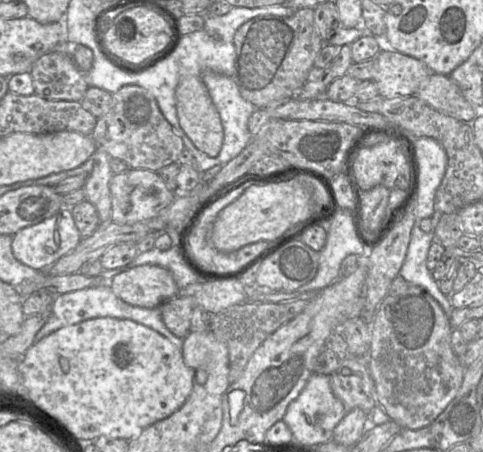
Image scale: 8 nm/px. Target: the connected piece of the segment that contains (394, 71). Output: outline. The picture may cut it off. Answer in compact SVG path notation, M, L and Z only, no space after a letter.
M380 51L376 59L378 73L373 80L377 84L380 95L385 99L407 97L415 94L422 81L432 73L422 61L398 51Z

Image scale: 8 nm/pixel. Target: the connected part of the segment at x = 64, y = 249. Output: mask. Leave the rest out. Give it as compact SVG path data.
M63 208L54 216L15 233L12 236L12 252L21 263L33 269L42 270L50 267L60 257L73 250L81 239L70 208Z

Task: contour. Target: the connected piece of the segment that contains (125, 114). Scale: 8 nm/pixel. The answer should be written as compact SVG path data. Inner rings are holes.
M124 85L112 93L109 109L97 119L91 137L98 149L124 161L130 169L156 172L177 162L180 153L185 149L182 139L161 113L154 96L138 85Z

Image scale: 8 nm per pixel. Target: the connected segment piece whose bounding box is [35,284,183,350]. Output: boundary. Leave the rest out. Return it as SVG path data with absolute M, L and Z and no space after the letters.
M101 284L99 286L91 286L80 290L54 295L54 299L51 304L50 316L41 329L36 333L35 342L40 341L45 336L48 336L63 327L73 325L87 319L99 317L133 320L159 332L178 349L182 349L183 338L177 337L165 326L161 317L160 307L138 307L131 305L117 297L109 284Z

